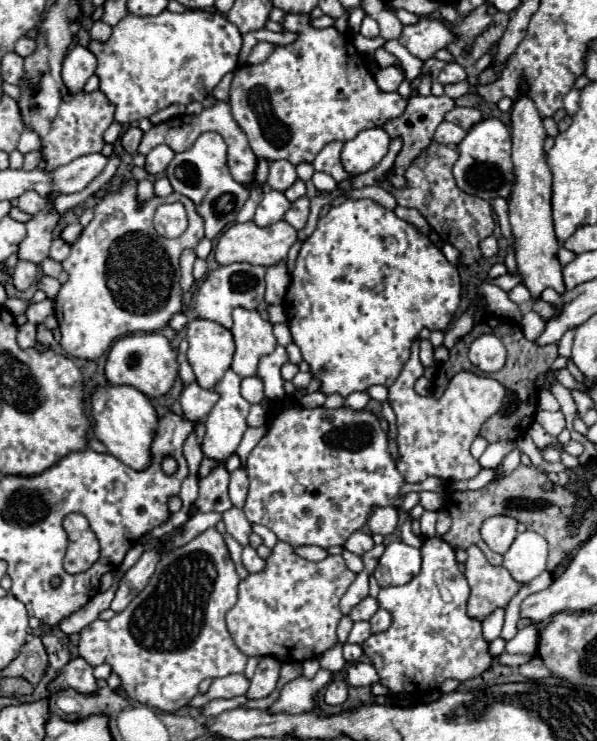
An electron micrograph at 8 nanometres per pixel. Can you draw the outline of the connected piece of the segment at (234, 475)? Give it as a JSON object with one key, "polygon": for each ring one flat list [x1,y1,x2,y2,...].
{"polygon":[[237,468,231,472,231,482,229,482,229,498,233,502,233,506,243,508,245,498,247,498,247,472,245,468]]}

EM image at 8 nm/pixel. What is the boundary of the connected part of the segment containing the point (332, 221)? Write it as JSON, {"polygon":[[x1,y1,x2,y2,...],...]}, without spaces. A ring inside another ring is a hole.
{"polygon":[[345,200,339,206,333,206,323,218,319,218,319,224,315,228,315,232,303,242,301,252,297,256,295,268,291,272,291,286,287,290,285,296,285,314,287,314,287,324,293,336,293,342,301,348,303,360,309,364,309,372,313,378,317,378,321,382,319,392,323,392,325,396,329,394,339,394,343,398,347,398,353,392,367,392,369,386,381,384,381,386,391,386,395,382,395,378,399,376,403,364,409,360,409,348,411,348,411,340,419,336,421,328,429,328,429,330,445,330,449,326,449,322,453,320,453,314,457,312,459,306,459,296,461,296,461,284,459,284,459,272,457,266,447,262,447,258,443,256,441,248,437,248,427,236,419,234,417,228,401,218,395,216,393,210,383,208,381,204,377,204,375,200]]}

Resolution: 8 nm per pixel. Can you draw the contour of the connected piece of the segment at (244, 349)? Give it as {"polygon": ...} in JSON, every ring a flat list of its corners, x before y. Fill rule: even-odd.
{"polygon":[[235,308,231,332,237,344,231,368,241,378,253,376,257,372,259,358,269,354,277,346,273,324,269,320,263,320,257,310]]}

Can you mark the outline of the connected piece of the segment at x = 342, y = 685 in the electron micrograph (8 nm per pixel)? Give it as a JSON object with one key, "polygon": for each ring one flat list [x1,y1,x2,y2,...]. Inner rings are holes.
{"polygon":[[331,680,323,698,327,704,337,706,343,704,347,700,347,682,345,680]]}

